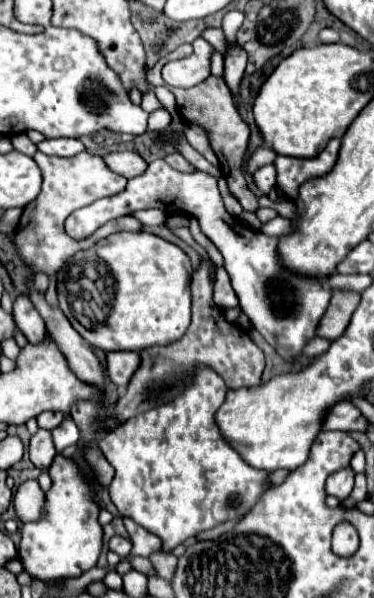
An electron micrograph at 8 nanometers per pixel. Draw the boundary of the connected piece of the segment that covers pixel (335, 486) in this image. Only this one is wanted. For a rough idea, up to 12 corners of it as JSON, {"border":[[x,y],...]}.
{"border":[[338,470],[326,480],[326,492],[346,500],[354,488],[354,470]]}

